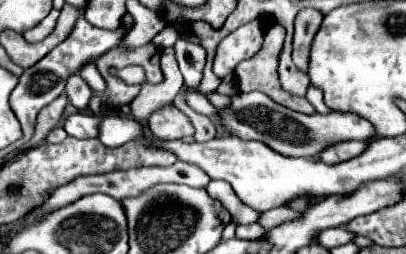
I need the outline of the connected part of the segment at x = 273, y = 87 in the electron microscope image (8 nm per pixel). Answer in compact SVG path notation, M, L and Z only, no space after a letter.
M279 23L271 26L265 32L265 43L263 43L261 51L255 57L251 57L235 67L239 89L243 93L261 91L261 93L269 95L275 103L289 107L291 111L313 115L315 109L311 107L311 103L307 99L295 99L293 95L287 95L279 87L277 59L279 59L281 47L283 47L283 39L285 39L285 31Z

